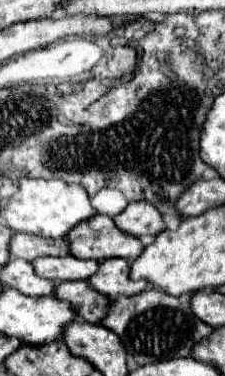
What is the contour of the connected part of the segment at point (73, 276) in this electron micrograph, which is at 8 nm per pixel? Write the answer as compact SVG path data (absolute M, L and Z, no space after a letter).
M42 257L32 261L38 275L56 283L64 281L86 281L98 271L98 261L86 261L78 257Z

